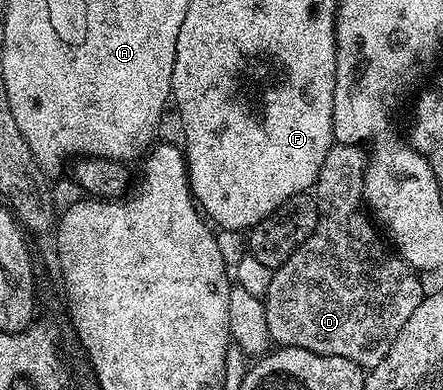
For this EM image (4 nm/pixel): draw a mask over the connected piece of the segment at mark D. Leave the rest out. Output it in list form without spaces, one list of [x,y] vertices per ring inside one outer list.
[[[335,144],[330,147],[328,156],[324,158],[324,164],[320,168],[318,179],[314,185],[314,195],[318,204],[317,226],[312,236],[284,264],[278,266],[271,273],[269,292],[264,299],[266,303],[265,316],[268,318],[268,330],[271,341],[275,345],[279,347],[304,348],[306,351],[316,352],[318,355],[340,356],[342,359],[352,360],[364,370],[369,370],[380,363],[381,360],[384,360],[384,356],[388,354],[388,349],[395,343],[396,336],[400,334],[400,330],[404,328],[404,324],[408,322],[409,317],[412,316],[413,312],[425,298],[424,286],[419,271],[414,269],[413,266],[409,265],[405,259],[397,254],[397,251],[383,238],[377,225],[367,212],[365,194],[363,192],[363,180],[366,175],[367,161],[367,151],[361,145]]]

